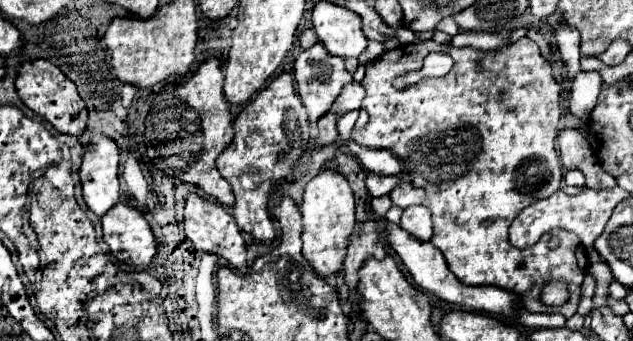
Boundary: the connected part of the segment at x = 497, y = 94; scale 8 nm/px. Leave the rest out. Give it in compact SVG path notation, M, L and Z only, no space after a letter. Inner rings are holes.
M521 37L519 41L511 43L509 47L497 51L497 53L479 53L479 51L473 51L473 49L457 49L453 45L439 45L435 41L425 41L421 45L415 45L415 43L409 43L405 47L397 45L397 49L391 49L383 55L379 55L371 65L367 65L367 73L365 73L365 79L361 81L361 85L365 87L365 99L361 103L361 107L369 113L369 123L365 129L361 131L353 131L351 137L363 145L363 147L373 147L373 149L387 149L389 153L397 155L399 159L401 157L407 157L409 163L407 163L407 173L411 177L411 183L415 187L421 187L425 189L425 201L423 205L433 213L433 237L431 237L431 243L443 253L449 269L453 271L453 275L459 277L459 281L463 281L465 285L497 285L497 287L503 287L503 289L509 289L513 293L519 293L521 297L521 305L529 311L529 313L561 313L565 317L571 317L575 311L577 311L577 299L579 299L579 287L581 287L581 281L587 273L587 251L585 247L581 245L579 237L575 233L568 232L566 230L558 231L559 245L555 249L549 247L549 242L552 238L552 234L546 234L537 245L529 247L529 249L517 249L509 243L509 235L507 235L507 229L511 225L511 221L517 217L517 213L539 201L539 199L545 199L549 195L553 195L559 187L561 187L561 179L563 179L563 171L561 171L561 161L559 161L559 155L557 155L557 149L555 149L555 139L559 135L559 119L561 115L557 113L551 113L551 105L543 105L543 97L559 97L559 85L555 83L553 79L553 71L551 71L551 65L545 61L545 57L541 55L539 47L535 41L531 41L529 37ZM431 51L443 51L443 53L449 53L453 57L453 69L445 75L445 77L425 77L421 79L419 83L411 85L411 87L405 87L405 89L395 89L393 87L393 81L403 75L403 73L409 73L409 71L415 71L415 69L421 69L423 67L423 59L431 53ZM551 281L563 281L567 283L567 289L569 289L569 301L561 307L547 307L543 301L541 301L541 289L551 283Z

